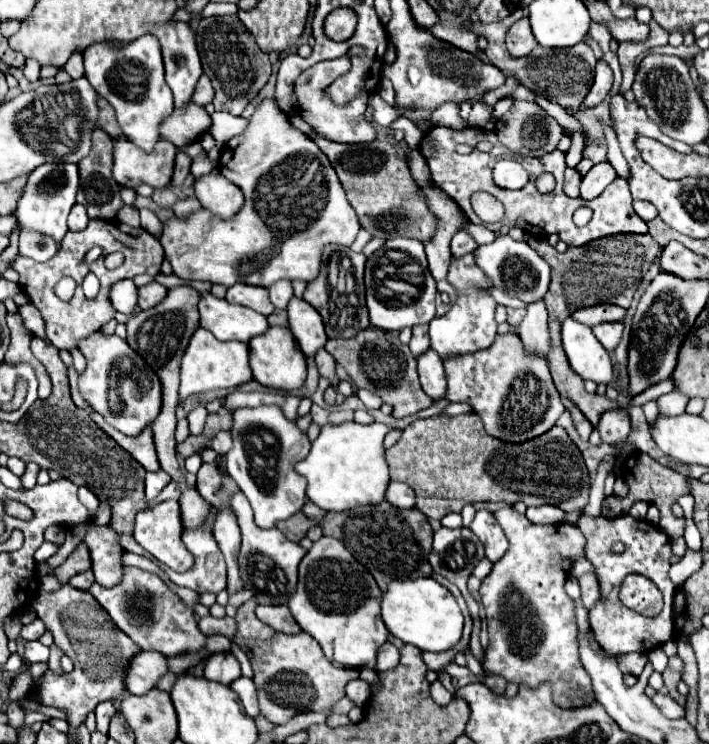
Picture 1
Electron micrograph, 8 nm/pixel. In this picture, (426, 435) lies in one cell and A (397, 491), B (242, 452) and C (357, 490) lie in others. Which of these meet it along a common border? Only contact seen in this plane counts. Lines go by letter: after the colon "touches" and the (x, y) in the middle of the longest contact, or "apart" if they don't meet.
A: touches (408, 486)
B: apart
C: touches (388, 464)

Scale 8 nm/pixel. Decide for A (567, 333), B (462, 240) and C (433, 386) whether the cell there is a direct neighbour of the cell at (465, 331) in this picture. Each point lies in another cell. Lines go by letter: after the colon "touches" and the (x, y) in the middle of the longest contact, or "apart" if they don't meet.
A: apart
B: touches (462, 255)
C: touches (437, 353)

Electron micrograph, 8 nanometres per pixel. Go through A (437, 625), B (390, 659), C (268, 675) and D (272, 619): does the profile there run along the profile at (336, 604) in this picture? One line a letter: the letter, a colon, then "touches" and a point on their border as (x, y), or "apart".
A: touches (381, 615)
B: touches (377, 654)
C: touches (325, 654)
D: touches (294, 618)

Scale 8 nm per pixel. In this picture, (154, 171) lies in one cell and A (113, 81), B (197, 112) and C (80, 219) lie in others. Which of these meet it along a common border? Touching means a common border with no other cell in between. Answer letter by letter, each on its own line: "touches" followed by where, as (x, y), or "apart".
A: touches (138, 146)
B: touches (170, 142)
C: apart

